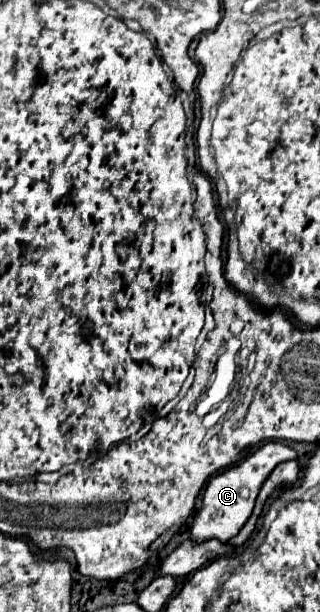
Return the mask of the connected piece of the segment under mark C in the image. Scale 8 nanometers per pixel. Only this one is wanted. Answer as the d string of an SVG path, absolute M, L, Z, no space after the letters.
M269 441L263 447L259 447L249 459L241 461L239 465L233 465L231 469L225 469L223 473L217 473L207 483L207 489L203 491L201 507L191 525L191 541L201 543L207 539L221 539L221 543L225 543L227 539L235 537L239 529L245 525L245 521L249 519L263 481L279 463L289 459L297 459L297 453L291 447L279 441Z

